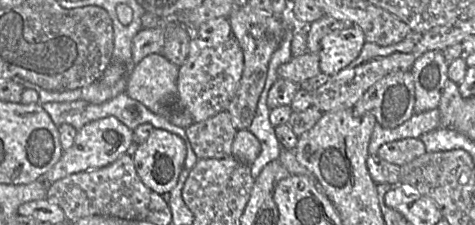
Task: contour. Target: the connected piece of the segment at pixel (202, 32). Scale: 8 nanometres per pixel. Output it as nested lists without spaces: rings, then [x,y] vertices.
[[[218,17],[202,23],[192,31],[188,56],[179,66],[177,106],[188,111],[194,123],[225,111],[240,81],[243,68],[243,51],[232,35],[229,17]]]

